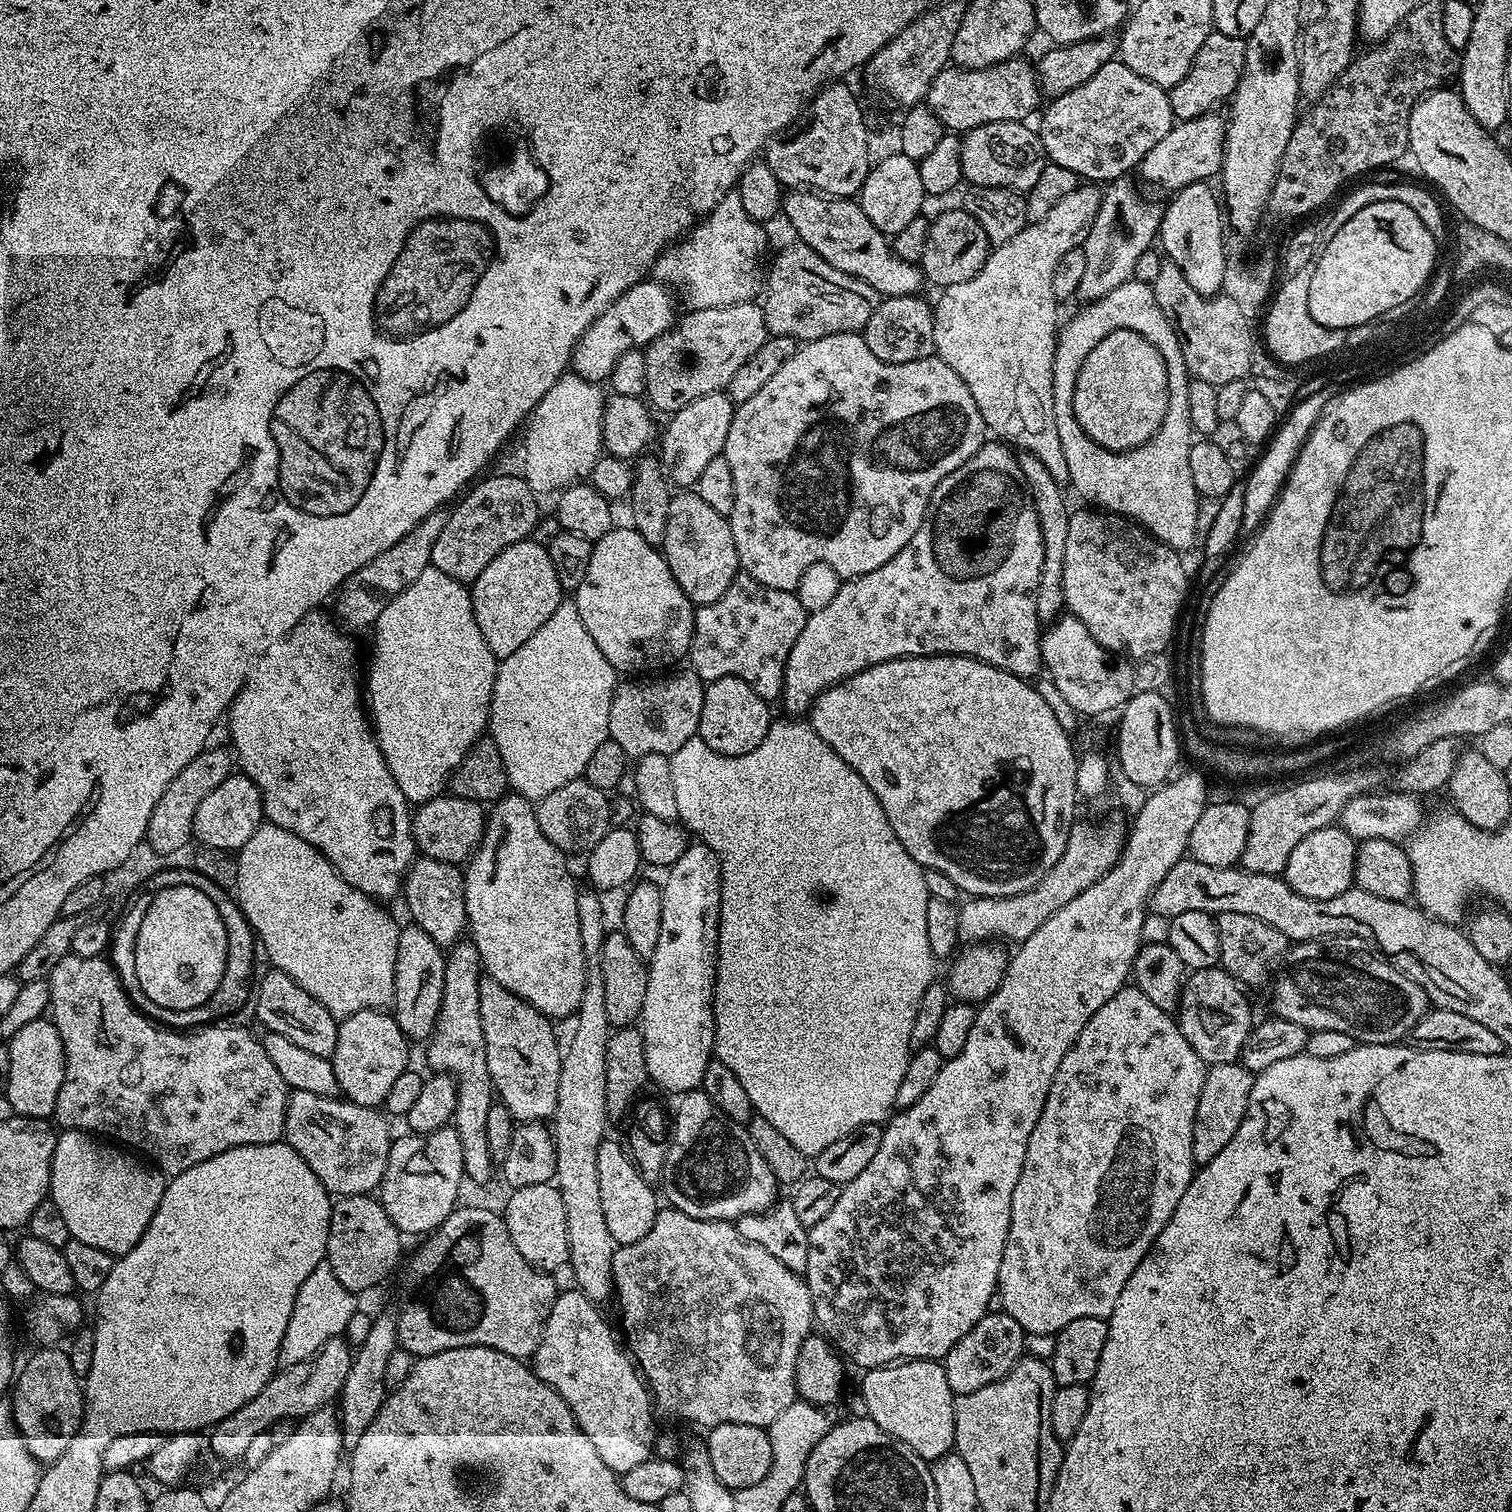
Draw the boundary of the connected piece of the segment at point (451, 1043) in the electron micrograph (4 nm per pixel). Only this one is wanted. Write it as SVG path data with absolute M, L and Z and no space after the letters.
M461 938L447 949L444 957L441 1006L436 1025L426 1040L431 1071L452 1077L456 1082L458 1102L454 1106L451 1127L462 1142L464 1175L476 1184L492 1180L494 1161L486 1138L486 1117L494 1103L490 1070L486 1070L486 1037L482 1034L482 1014L478 1014L478 986L482 979L480 955L471 939Z

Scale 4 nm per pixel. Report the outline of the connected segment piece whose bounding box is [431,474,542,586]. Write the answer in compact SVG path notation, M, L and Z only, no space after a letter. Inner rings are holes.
M519 475L492 476L489 480L483 480L463 493L462 499L455 505L457 508L448 512L448 521L446 526L442 526L442 534L438 534L438 542L434 542L431 567L442 570L442 574L450 574L450 578L465 586L471 585L478 574L482 574L482 570L494 562L497 554L506 550L506 546L514 546L514 542L529 539L542 515L542 509L536 505L537 493Z

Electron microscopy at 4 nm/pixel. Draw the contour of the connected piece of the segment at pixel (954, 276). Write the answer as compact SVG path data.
M967 209L948 210L929 223L926 247L918 261L925 279L930 283L945 288L969 281L985 264L990 245L981 224Z

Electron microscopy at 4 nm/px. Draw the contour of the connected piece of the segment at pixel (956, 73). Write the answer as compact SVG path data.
M1024 58L1003 61L984 69L947 66L930 86L926 107L952 134L963 134L990 122L1027 121L1028 115L1041 107L1042 93L1035 67Z

